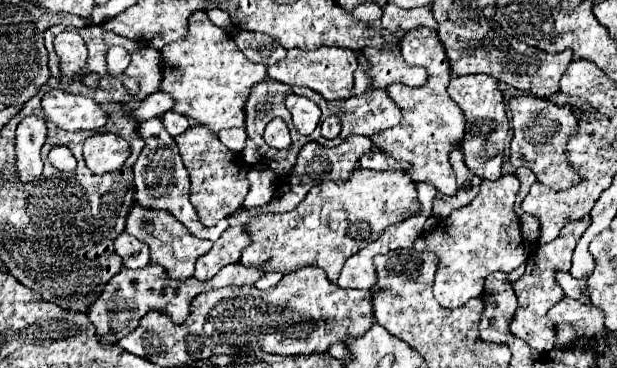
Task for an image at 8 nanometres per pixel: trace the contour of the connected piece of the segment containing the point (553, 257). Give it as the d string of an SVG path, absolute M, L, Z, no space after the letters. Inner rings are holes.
M584 216L580 220L574 220L570 224L566 224L560 230L560 236L544 246L538 246L528 258L526 262L526 272L514 282L514 292L518 296L518 308L516 314L510 322L510 332L516 338L522 338L532 350L538 352L550 352L556 348L558 340L556 340L556 326L546 318L548 310L560 302L560 298L564 298L564 290L560 288L560 284L556 282L554 274L556 272L568 272L570 270L570 260L572 260L572 252L576 248L578 238L584 234L584 230L590 226L590 216Z

